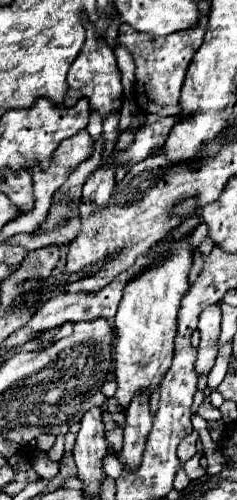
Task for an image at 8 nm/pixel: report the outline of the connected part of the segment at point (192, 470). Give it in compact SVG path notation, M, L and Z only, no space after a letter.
M203 451L196 453L194 457L184 464L184 469L191 480L197 480L206 474L206 472L200 466L200 459L203 454Z

